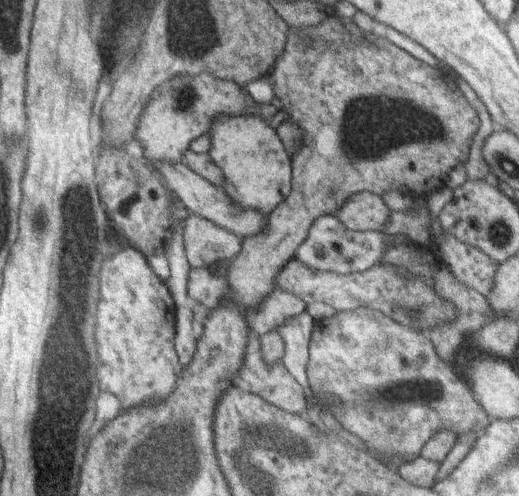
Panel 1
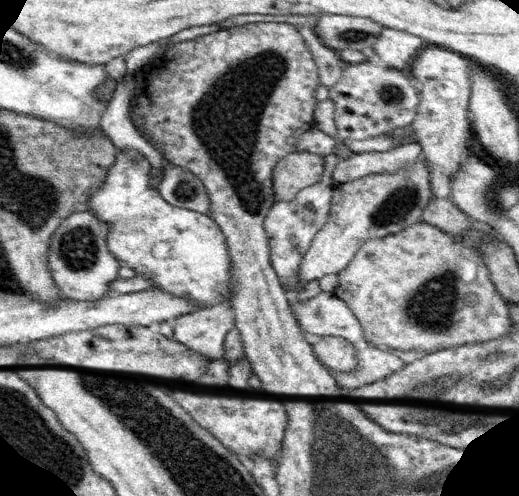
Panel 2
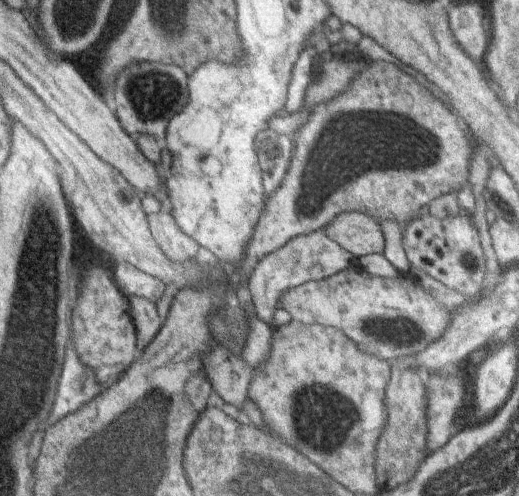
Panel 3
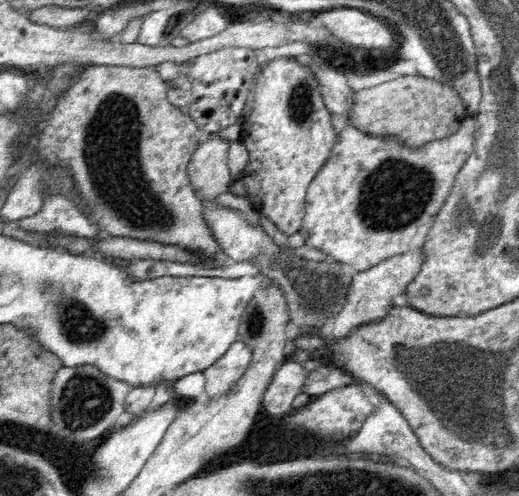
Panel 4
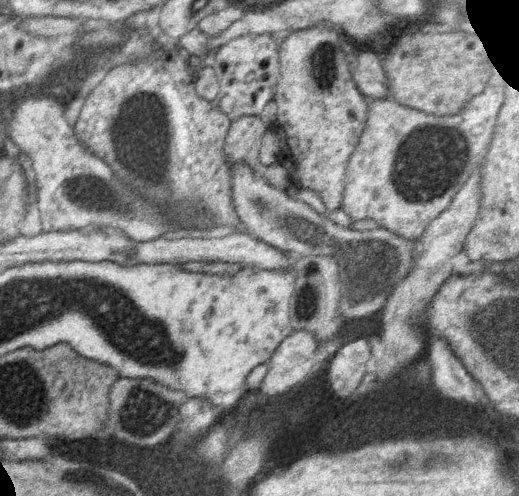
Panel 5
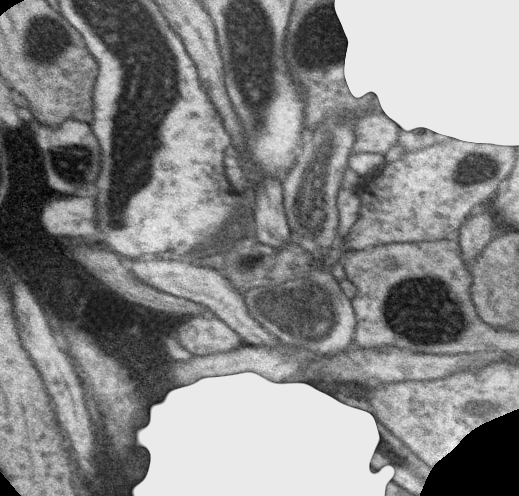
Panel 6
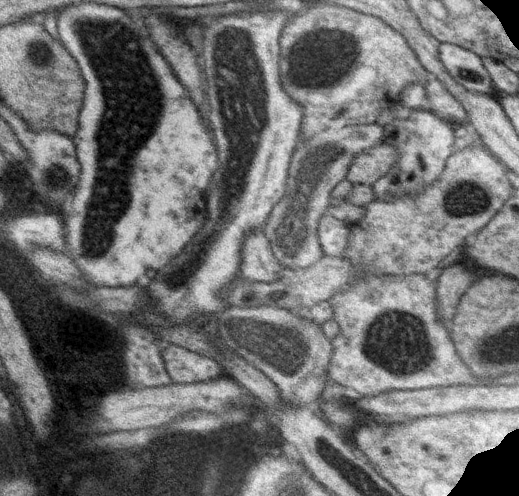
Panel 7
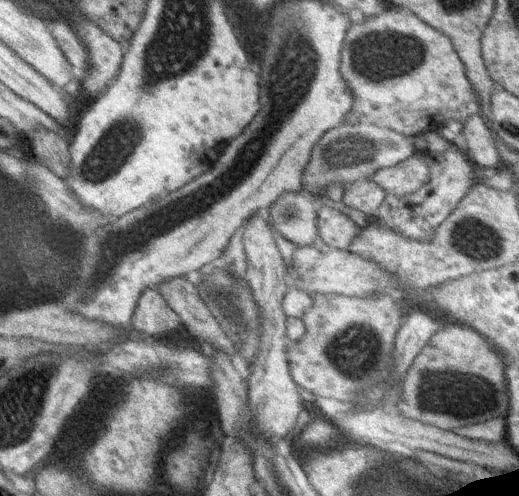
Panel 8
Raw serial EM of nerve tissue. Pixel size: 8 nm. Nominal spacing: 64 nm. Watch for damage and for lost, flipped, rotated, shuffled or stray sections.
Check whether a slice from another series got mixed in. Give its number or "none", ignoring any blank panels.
none

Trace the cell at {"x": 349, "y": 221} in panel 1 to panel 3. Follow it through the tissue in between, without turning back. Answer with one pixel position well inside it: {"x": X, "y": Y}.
{"x": 359, "y": 234}

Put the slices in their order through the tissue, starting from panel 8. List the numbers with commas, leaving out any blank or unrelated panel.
8, 7, 6, 5, 4, 3, 2, 1

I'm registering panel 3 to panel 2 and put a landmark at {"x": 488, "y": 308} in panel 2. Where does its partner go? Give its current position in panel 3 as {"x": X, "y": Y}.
{"x": 358, "y": 460}

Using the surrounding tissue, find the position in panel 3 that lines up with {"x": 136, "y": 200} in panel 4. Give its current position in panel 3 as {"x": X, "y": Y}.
{"x": 340, "y": 159}

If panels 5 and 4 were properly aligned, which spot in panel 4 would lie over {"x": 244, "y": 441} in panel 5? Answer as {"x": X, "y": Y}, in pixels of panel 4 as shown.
{"x": 170, "y": 449}

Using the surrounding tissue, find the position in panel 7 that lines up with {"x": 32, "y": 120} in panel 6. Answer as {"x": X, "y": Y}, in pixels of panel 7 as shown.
{"x": 18, "y": 138}

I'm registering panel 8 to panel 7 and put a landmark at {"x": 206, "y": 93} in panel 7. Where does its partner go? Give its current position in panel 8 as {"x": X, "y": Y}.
{"x": 260, "y": 54}

